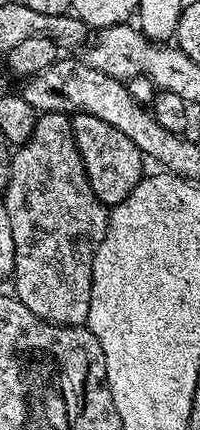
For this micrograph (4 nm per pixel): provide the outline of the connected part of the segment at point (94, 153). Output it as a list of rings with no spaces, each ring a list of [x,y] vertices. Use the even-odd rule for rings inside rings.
[[[87,111],[70,116],[71,132],[81,155],[85,173],[89,177],[89,185],[103,206],[110,209],[115,207],[138,185],[145,174],[143,162],[145,156],[120,129],[114,128],[100,117],[91,116]]]

